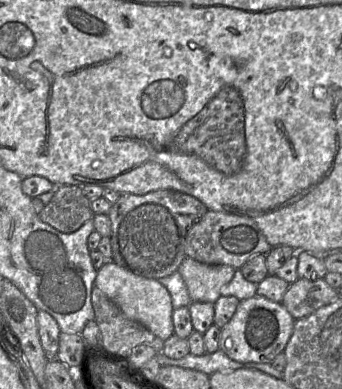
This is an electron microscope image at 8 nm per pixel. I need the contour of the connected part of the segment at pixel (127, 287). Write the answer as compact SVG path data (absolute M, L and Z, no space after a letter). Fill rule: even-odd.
M108 262L97 271L94 287L102 291L127 318L140 323L162 340L168 339L173 334L174 309L171 297L158 280L139 276L114 262Z

